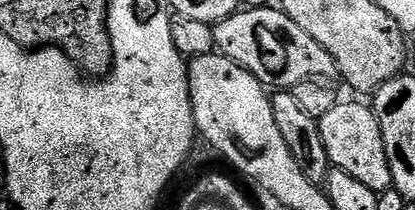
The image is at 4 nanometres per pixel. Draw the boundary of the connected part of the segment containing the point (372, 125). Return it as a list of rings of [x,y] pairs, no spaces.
[[[339,101],[338,105],[332,108],[332,112],[328,112],[328,116],[318,119],[318,127],[320,136],[324,136],[324,148],[328,148],[333,169],[348,172],[348,176],[356,176],[360,184],[368,184],[368,188],[379,192],[393,187],[384,136],[378,117],[367,103],[365,106],[362,102]]]

